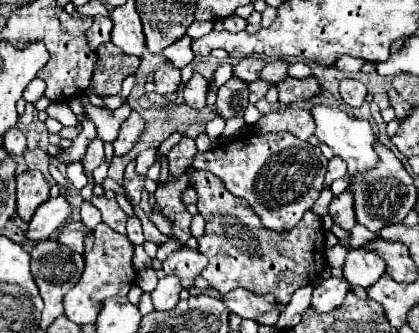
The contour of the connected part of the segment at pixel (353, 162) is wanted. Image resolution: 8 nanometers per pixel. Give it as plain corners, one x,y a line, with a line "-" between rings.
317,105
313,107
313,117
317,123
317,131
315,135
319,137
321,143
329,145
333,149
333,153
341,159
345,159
347,167
349,167
349,175
365,175
369,169
375,169
379,163
379,155
375,151
375,143
377,143
377,133
373,131
369,121
361,121
355,117
349,117
345,111
341,109
333,109
333,107
323,107

